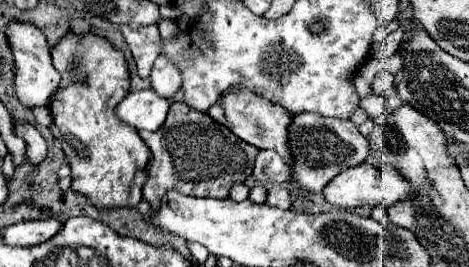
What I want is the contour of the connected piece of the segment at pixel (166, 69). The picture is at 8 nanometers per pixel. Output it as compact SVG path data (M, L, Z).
M167 55L157 57L151 71L151 87L165 99L173 99L173 95L181 87L181 71Z

